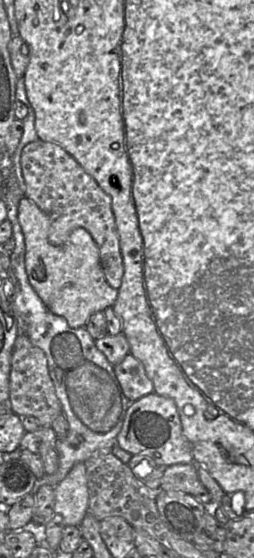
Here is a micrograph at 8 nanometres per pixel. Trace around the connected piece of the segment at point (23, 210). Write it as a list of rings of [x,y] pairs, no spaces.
[[[24,196],[18,204],[17,218],[24,235],[28,280],[53,314],[65,318],[71,328],[80,328],[86,325],[92,314],[114,307],[118,290],[107,282],[98,246],[86,229],[75,228],[64,244],[51,245],[48,241],[49,217]]]

